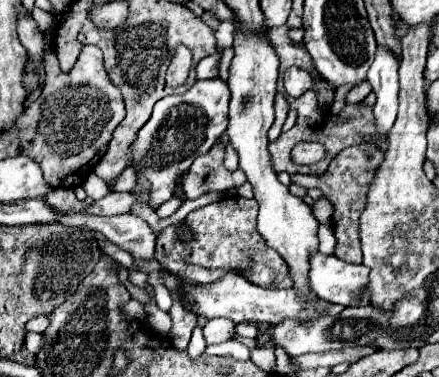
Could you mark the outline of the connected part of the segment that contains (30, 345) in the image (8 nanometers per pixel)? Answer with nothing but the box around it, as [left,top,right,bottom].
[24,332,43,356]

